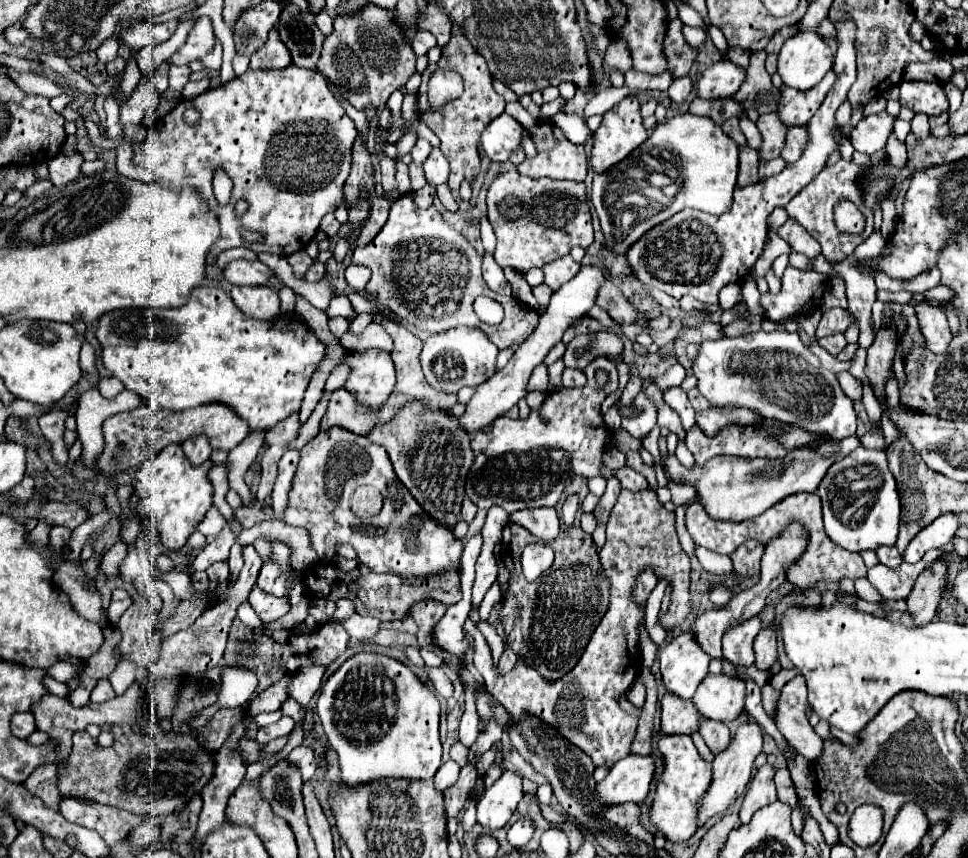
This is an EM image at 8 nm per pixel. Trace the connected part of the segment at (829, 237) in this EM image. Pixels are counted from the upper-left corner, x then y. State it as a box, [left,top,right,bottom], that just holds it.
[785,159,873,261]

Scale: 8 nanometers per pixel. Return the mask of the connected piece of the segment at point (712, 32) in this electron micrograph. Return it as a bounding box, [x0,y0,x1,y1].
[707,27,729,58]

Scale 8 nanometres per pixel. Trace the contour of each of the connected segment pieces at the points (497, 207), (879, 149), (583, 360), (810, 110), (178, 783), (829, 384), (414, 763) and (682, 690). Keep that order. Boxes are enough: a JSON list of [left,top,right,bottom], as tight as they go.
[[487,169,593,273],[849,111,895,155],[563,331,623,371],[777,71,835,125],[59,731,213,817],[691,329,857,439],[317,653,441,787],[659,633,711,699]]

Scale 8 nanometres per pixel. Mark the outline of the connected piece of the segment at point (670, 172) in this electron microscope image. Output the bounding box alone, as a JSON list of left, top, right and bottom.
[591,113,739,255]

